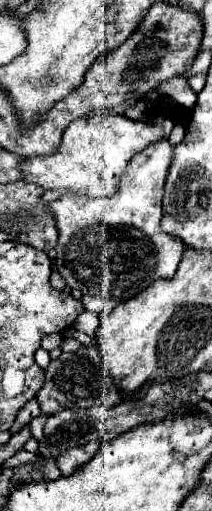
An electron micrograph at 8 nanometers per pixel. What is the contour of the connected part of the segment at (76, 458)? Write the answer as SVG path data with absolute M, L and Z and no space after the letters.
M92 440L80 448L70 448L70 450L66 450L66 454L60 454L56 458L56 464L64 476L70 476L78 468L82 468L86 462L90 462L90 458L98 452L98 448L100 448L98 440Z

